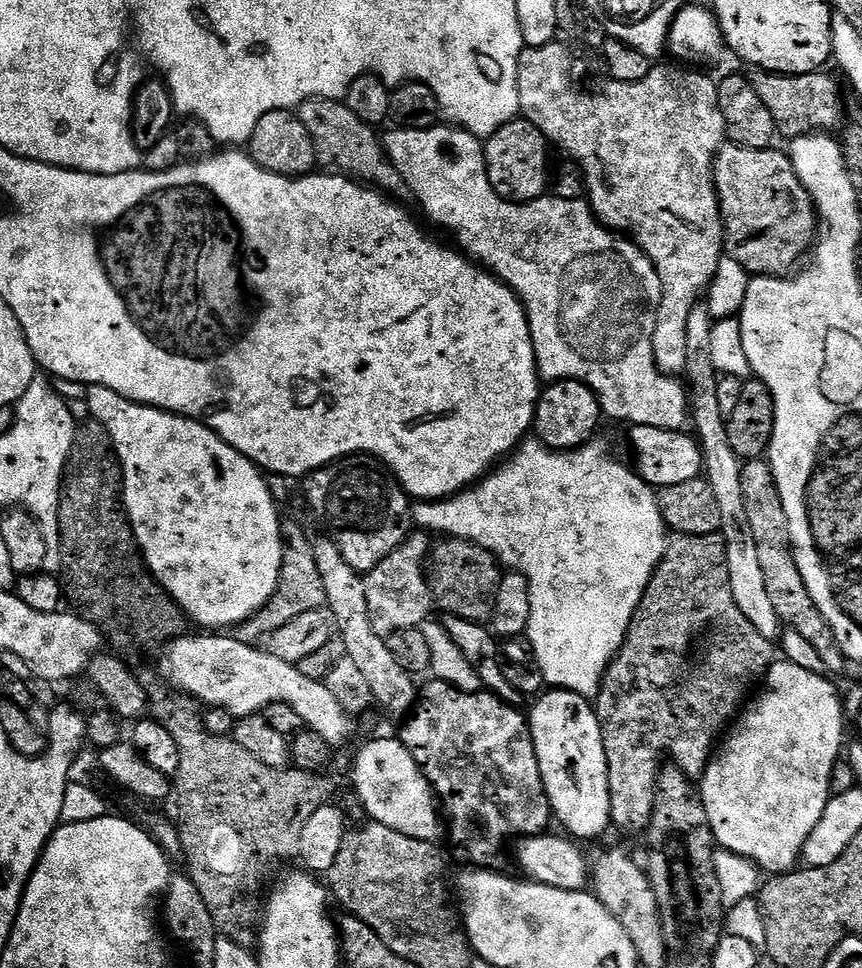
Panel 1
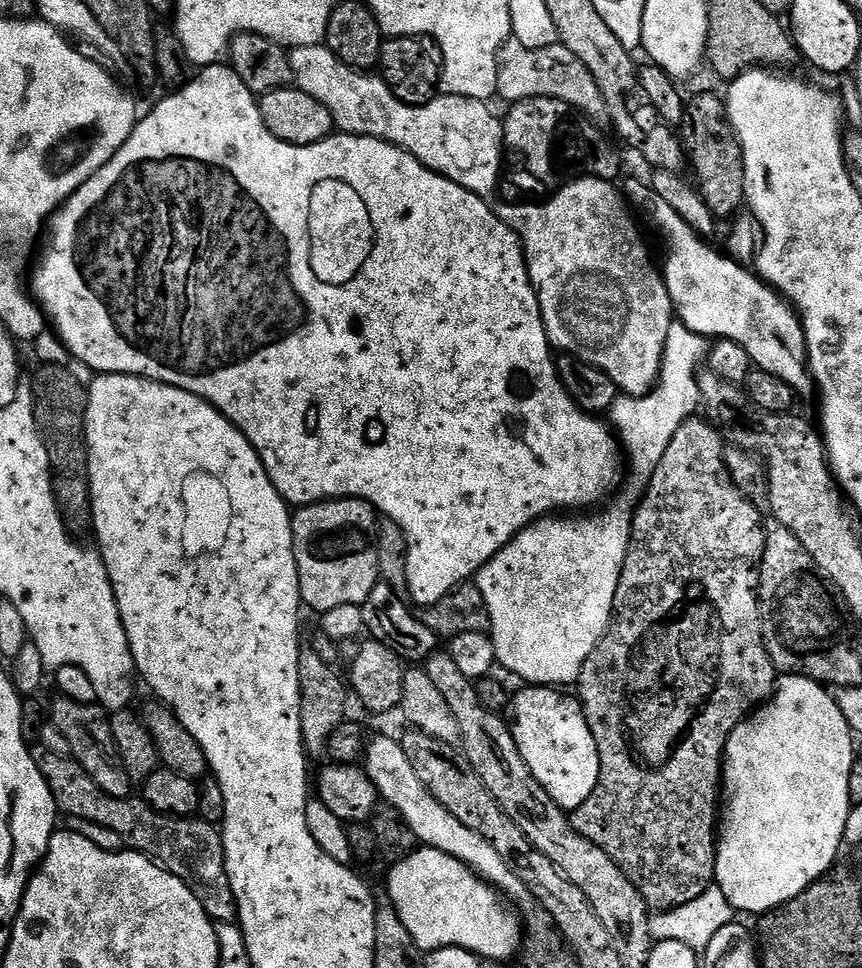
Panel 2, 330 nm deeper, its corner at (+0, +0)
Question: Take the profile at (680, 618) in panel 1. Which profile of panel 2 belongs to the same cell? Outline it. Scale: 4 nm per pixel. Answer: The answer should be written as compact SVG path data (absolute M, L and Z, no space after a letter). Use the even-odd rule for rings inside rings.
M704 418L682 422L678 434L674 434L670 446L666 446L662 462L658 462L654 474L647 477L648 489L645 490L644 497L638 500L634 508L630 546L622 574L618 578L618 590L614 590L612 620L598 646L594 646L590 658L586 658L578 681L580 709L584 711L590 734L594 734L594 742L598 746L600 773L594 794L590 794L590 798L586 798L582 806L571 809L572 826L582 838L610 856L622 870L622 874L626 874L626 878L634 884L638 894L642 894L649 909L656 914L686 906L686 902L694 902L698 894L713 887L716 879L718 801L722 796L724 747L732 731L771 697L778 679L777 670L764 645L764 631L760 621L760 563L764 557L766 520L760 517L763 516L761 509L755 508L744 497L742 490L734 486L726 470L725 447L724 437Z

